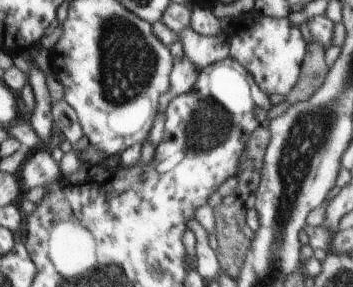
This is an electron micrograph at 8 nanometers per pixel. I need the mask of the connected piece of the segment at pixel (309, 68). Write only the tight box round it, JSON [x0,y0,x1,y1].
[286,39,329,104]

